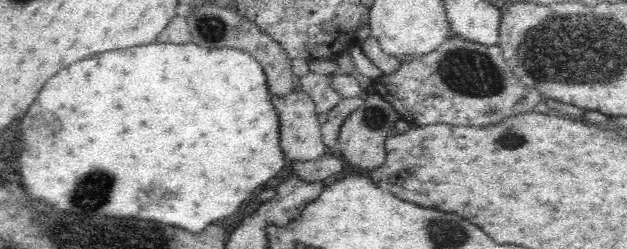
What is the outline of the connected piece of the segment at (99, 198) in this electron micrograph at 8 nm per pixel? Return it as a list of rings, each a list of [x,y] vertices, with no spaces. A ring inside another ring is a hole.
[[[192,41],[179,42],[178,45],[174,45],[174,43],[150,43],[150,45],[138,45],[138,47],[130,47],[130,49],[116,49],[116,51],[98,53],[96,57],[90,57],[90,59],[84,59],[84,61],[76,61],[74,65],[62,69],[62,71],[56,73],[50,81],[46,81],[46,85],[44,85],[42,91],[40,91],[40,95],[34,99],[34,103],[28,107],[28,111],[25,111],[22,117],[20,117],[17,129],[18,132],[21,133],[21,137],[24,137],[23,142],[24,145],[26,145],[26,149],[23,149],[20,153],[18,160],[20,163],[21,180],[22,184],[25,185],[26,190],[30,189],[30,193],[32,193],[34,197],[42,197],[44,201],[48,201],[48,203],[52,203],[52,205],[56,205],[56,207],[60,207],[60,209],[64,209],[64,211],[76,213],[76,215],[82,213],[82,215],[88,215],[88,217],[92,217],[92,215],[104,215],[104,217],[106,217],[106,215],[112,215],[112,217],[138,217],[138,219],[152,219],[152,221],[160,221],[160,223],[168,223],[168,225],[182,227],[182,229],[186,229],[190,232],[202,231],[210,224],[214,224],[214,221],[219,223],[224,218],[230,217],[230,215],[236,213],[240,209],[240,205],[242,205],[244,201],[249,201],[250,195],[252,195],[260,185],[264,185],[267,181],[270,181],[272,177],[278,175],[278,173],[282,171],[284,163],[286,163],[286,156],[284,155],[284,150],[282,150],[281,145],[282,136],[280,133],[280,114],[278,114],[278,110],[272,101],[265,69],[262,68],[257,57],[254,57],[254,55],[240,48],[223,47],[222,49],[210,49],[207,47],[200,47],[200,45]],[[48,121],[52,121],[52,125],[54,125],[52,129],[56,129],[56,131],[52,131],[52,129],[48,129],[48,131],[40,131],[40,127],[50,127]]]

